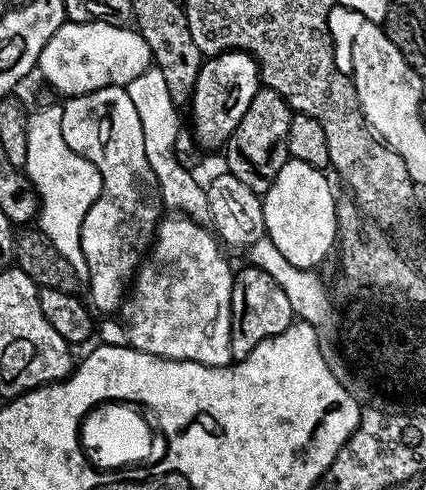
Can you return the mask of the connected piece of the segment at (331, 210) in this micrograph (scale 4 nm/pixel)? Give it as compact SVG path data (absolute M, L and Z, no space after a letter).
M297 158L288 159L278 172L274 184L262 196L263 220L266 236L276 244L281 254L290 264L302 269L315 269L332 250L338 240L337 228L337 197L334 196L332 186L326 178L324 170L316 169L313 165L300 161Z

